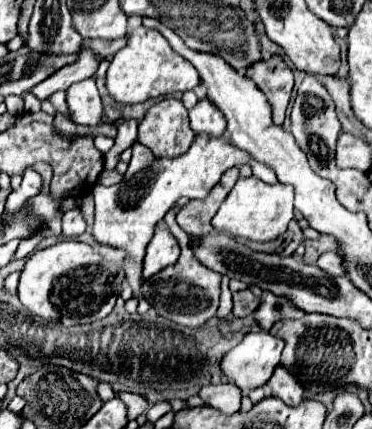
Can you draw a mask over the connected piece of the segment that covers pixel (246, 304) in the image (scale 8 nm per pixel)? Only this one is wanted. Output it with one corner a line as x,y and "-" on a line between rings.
240,290
240,292
234,292
234,310
232,314
236,318
242,318
242,316
250,316
260,304
260,298
252,294
252,290

